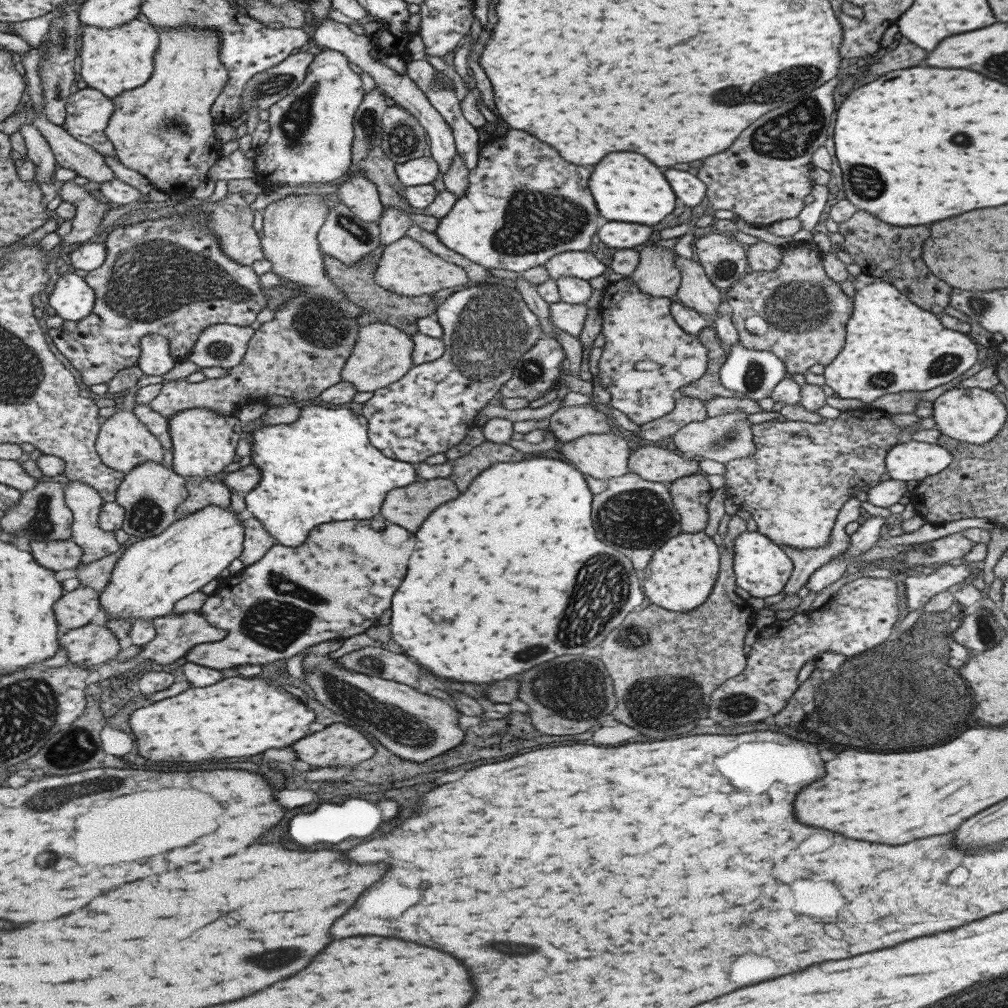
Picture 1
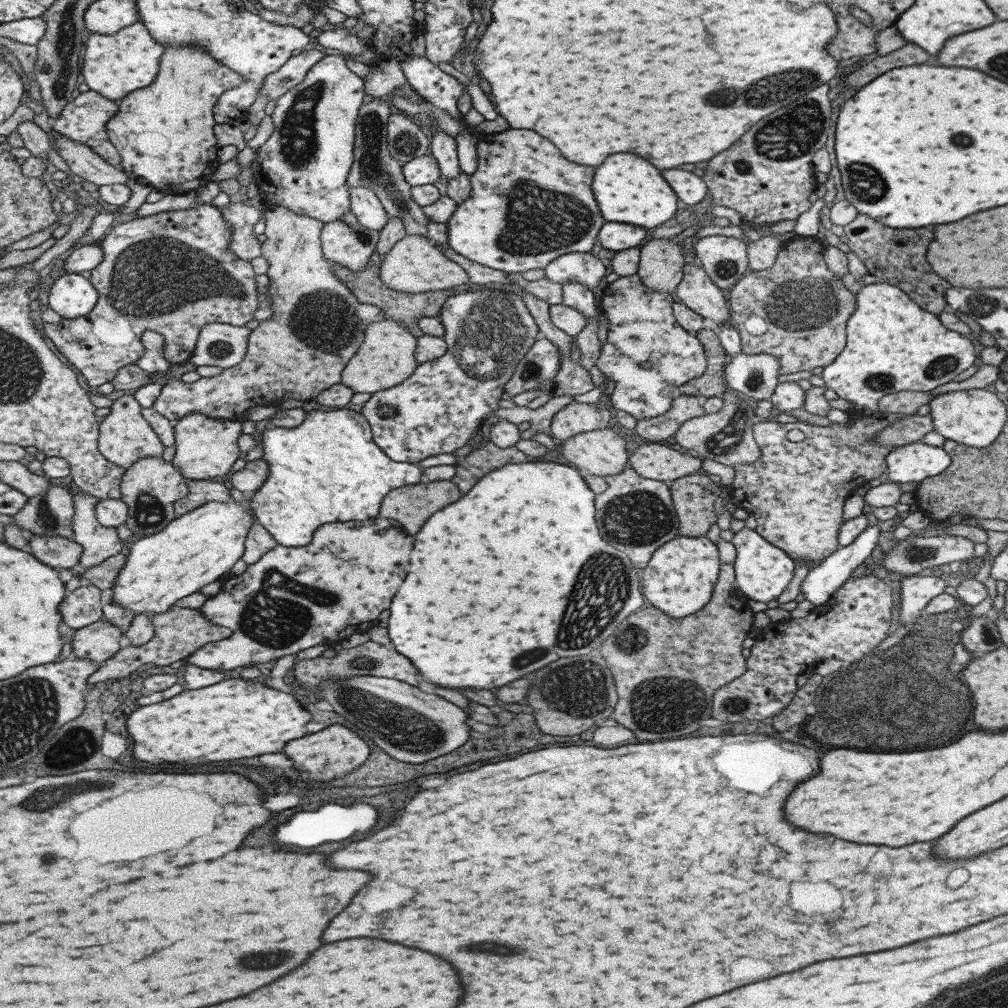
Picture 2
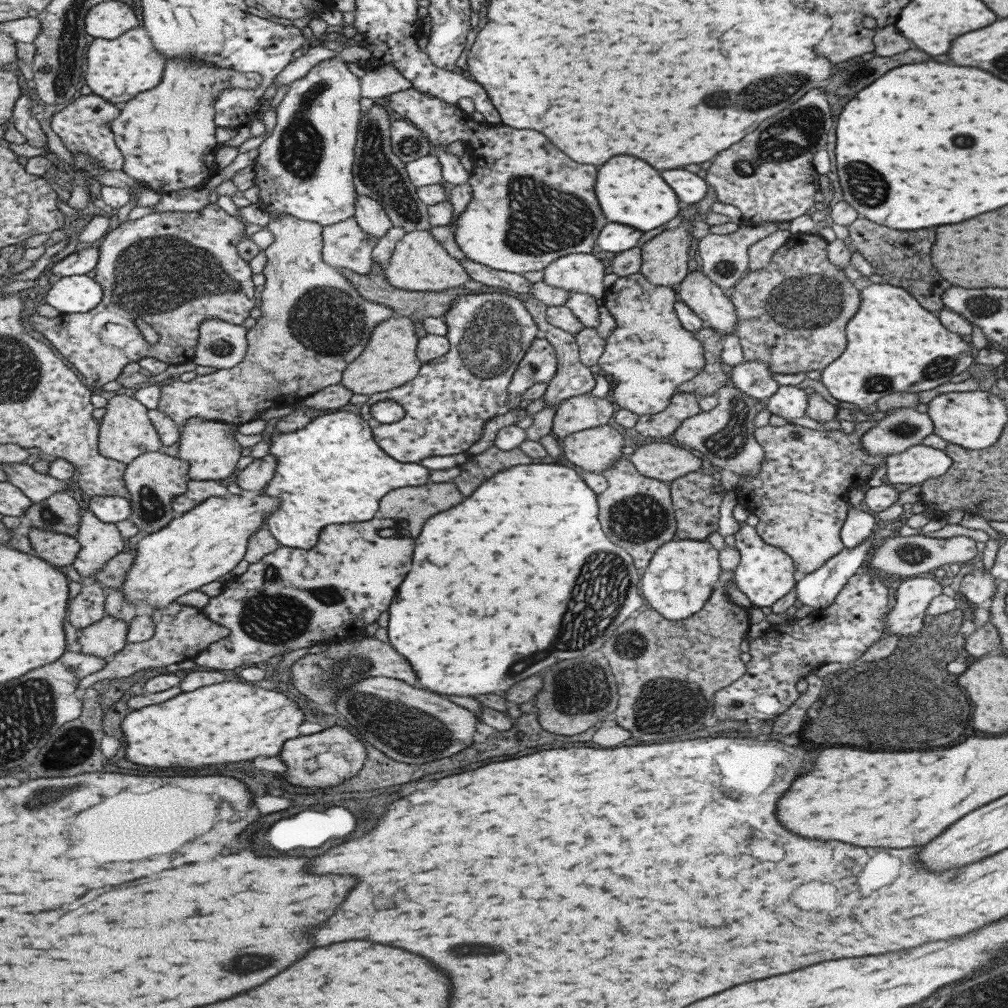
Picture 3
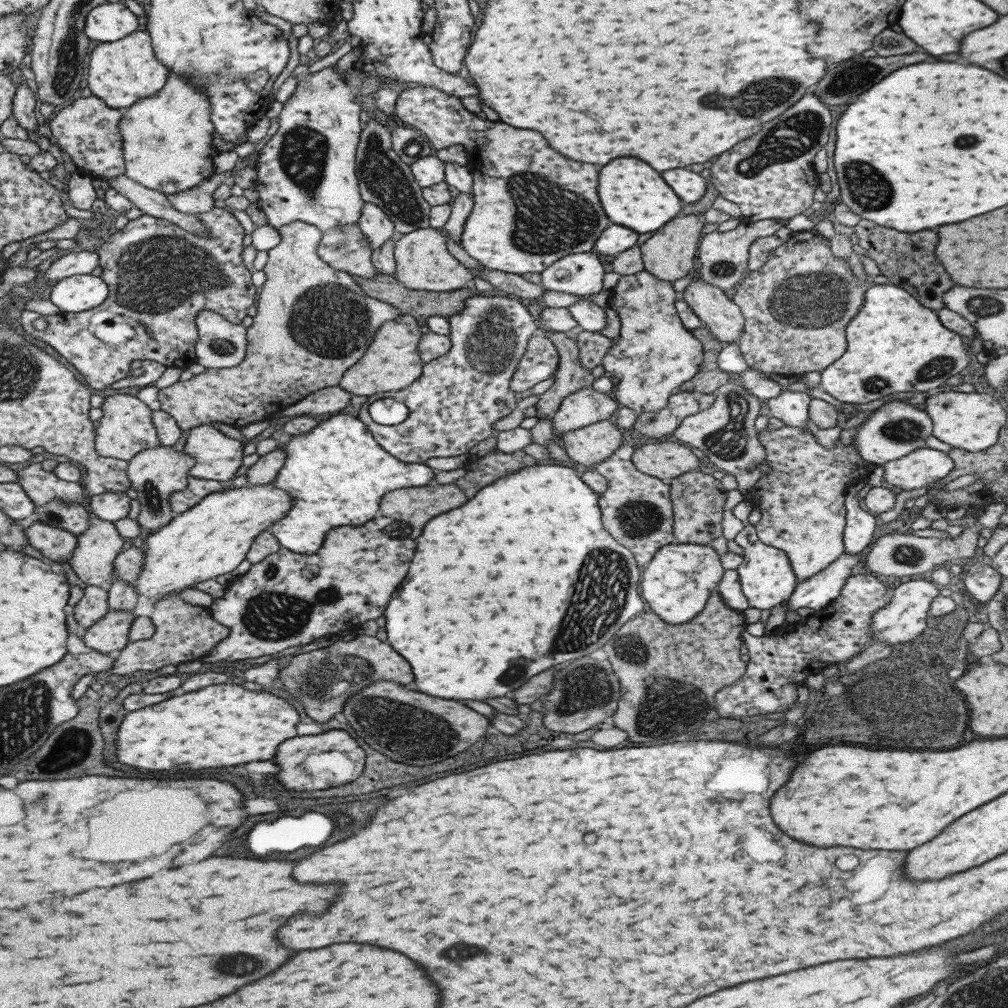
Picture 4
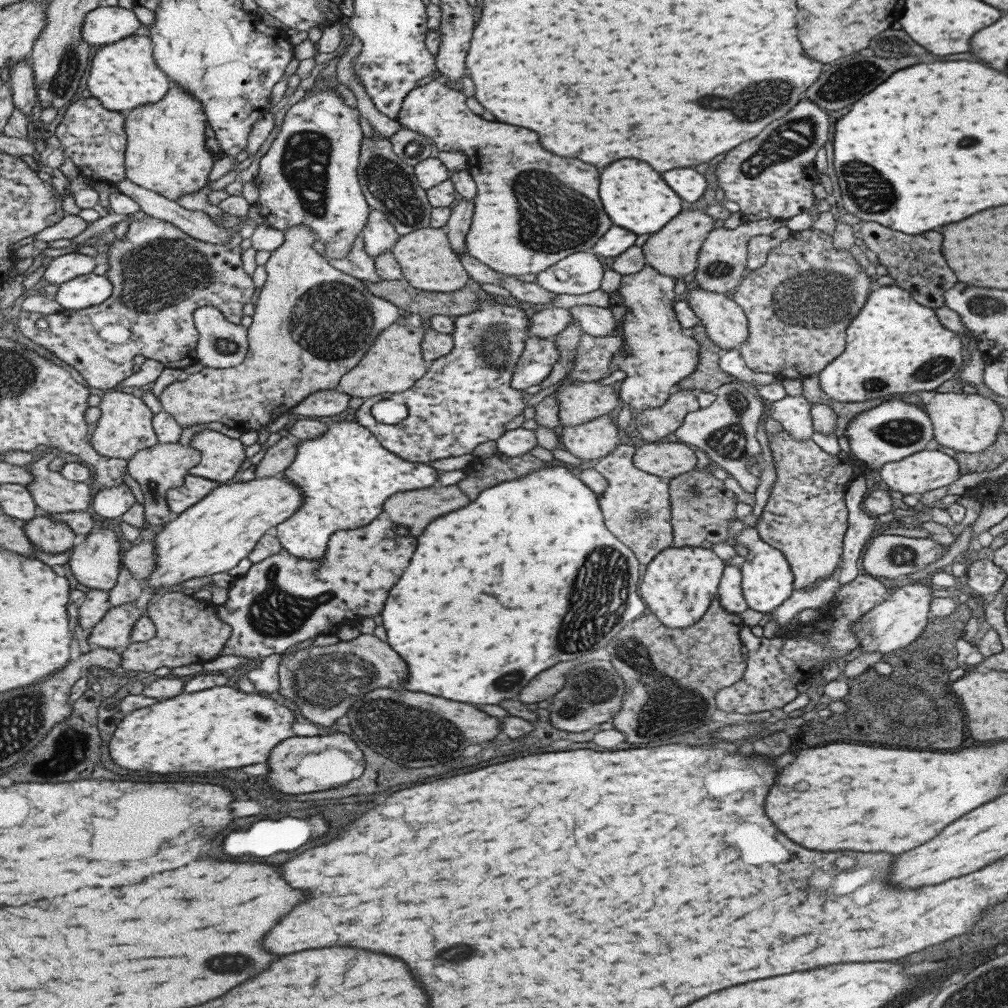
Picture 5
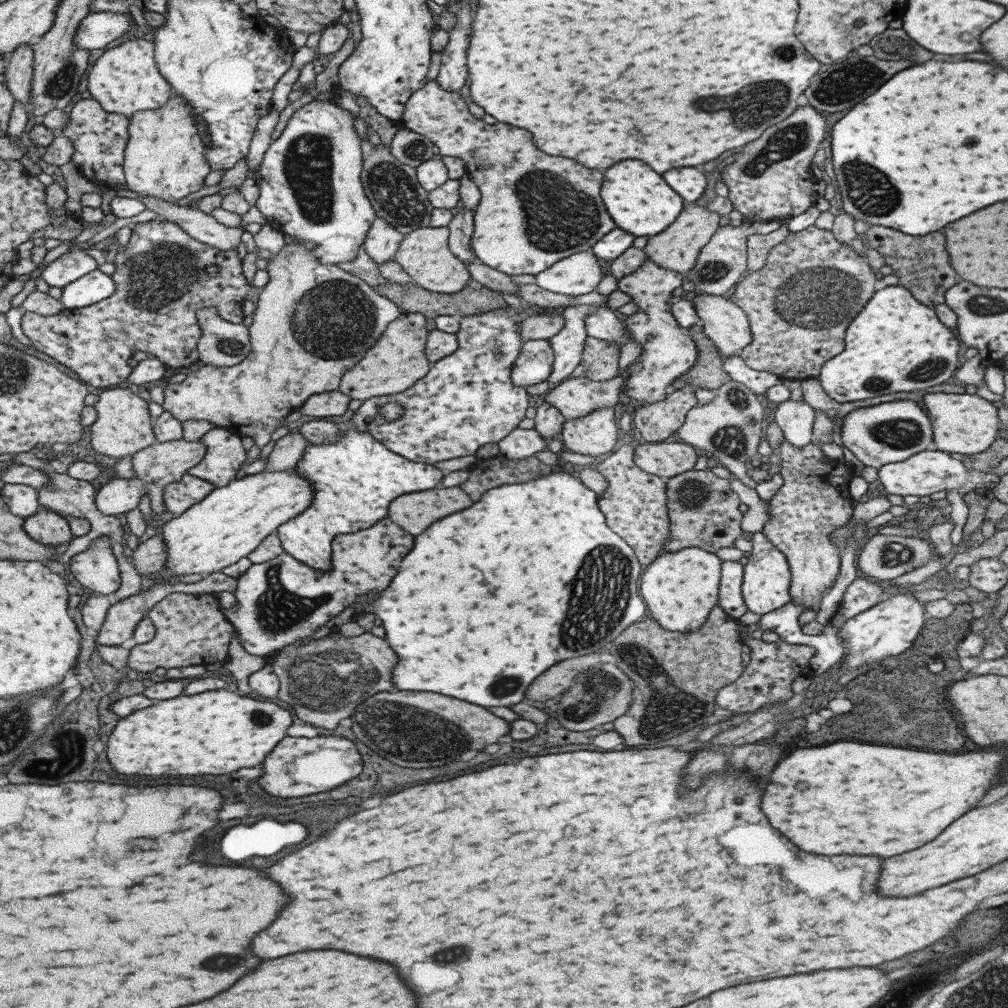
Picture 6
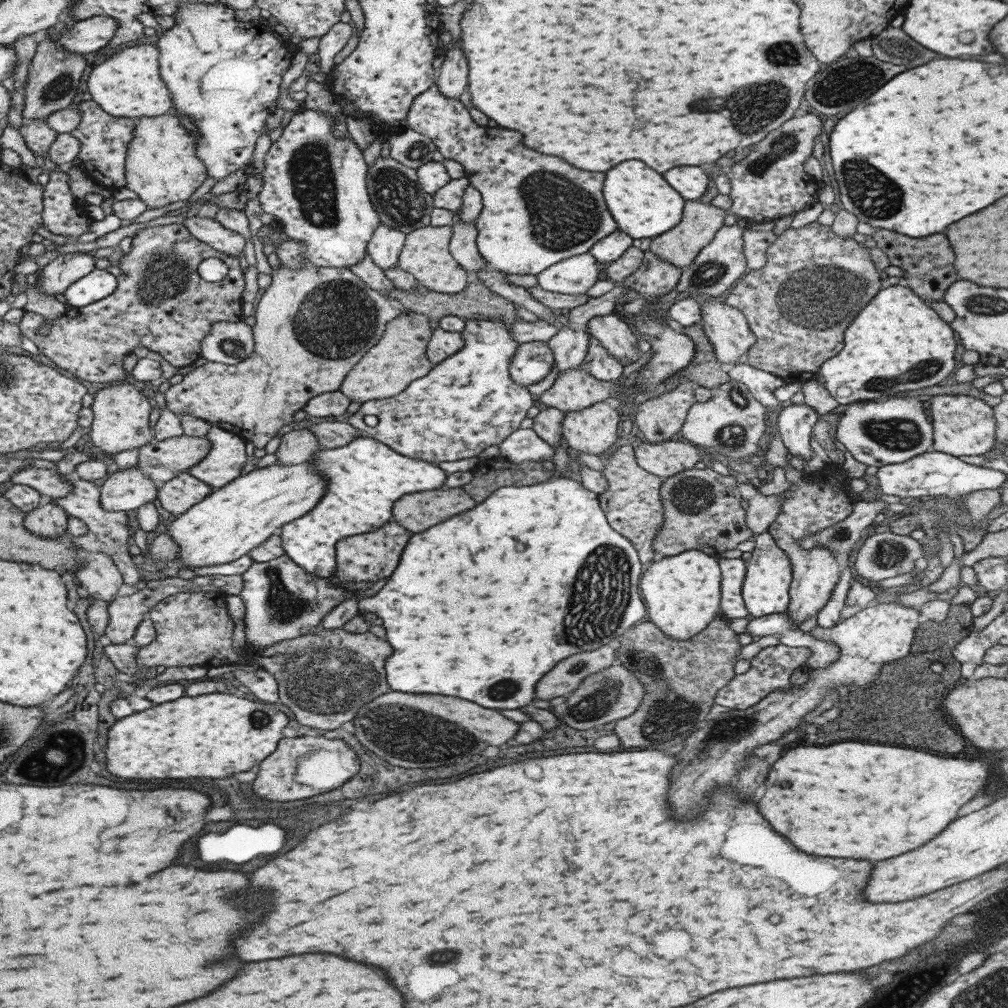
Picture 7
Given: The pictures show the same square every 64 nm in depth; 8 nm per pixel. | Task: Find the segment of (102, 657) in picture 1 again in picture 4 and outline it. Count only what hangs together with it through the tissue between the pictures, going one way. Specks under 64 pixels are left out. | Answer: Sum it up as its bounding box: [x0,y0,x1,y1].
[82,611,135,653]

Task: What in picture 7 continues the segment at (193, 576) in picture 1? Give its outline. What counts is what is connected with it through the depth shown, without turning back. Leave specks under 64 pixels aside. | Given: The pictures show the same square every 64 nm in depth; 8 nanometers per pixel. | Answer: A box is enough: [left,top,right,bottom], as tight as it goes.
[168,461,327,567]

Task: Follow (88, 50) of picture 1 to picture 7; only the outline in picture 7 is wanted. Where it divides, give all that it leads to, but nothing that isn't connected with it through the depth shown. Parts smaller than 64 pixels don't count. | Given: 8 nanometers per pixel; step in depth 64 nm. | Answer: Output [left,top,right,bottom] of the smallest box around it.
[88,44,174,118]

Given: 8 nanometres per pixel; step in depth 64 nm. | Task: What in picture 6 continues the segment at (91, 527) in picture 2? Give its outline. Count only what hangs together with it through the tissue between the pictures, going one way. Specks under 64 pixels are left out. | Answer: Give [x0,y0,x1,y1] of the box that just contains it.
[68,538,121,595]

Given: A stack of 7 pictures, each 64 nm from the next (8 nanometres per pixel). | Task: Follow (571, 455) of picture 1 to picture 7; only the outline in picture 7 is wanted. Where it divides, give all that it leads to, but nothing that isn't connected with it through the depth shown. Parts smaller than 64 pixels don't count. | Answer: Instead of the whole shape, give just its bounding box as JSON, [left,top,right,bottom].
[561,400,620,455]

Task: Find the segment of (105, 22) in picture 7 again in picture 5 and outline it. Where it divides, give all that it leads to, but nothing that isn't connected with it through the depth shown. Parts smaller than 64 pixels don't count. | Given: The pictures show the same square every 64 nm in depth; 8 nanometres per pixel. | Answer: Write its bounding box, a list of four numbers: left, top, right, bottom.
[82,2,140,46]

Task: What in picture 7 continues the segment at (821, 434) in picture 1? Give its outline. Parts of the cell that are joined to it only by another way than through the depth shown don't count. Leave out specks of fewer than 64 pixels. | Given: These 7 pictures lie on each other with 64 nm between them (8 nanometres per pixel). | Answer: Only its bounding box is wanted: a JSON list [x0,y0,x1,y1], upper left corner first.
[768,452,855,630]

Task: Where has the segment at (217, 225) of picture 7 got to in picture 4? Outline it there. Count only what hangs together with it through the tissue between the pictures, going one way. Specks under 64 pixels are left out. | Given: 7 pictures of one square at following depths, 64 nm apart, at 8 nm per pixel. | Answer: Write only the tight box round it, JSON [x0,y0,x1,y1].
[107,174,211,237]

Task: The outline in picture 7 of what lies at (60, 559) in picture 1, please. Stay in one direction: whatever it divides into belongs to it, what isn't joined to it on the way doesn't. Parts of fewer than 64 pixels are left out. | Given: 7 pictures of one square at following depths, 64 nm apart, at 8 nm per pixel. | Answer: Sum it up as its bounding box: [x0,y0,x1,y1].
[23,501,68,537]

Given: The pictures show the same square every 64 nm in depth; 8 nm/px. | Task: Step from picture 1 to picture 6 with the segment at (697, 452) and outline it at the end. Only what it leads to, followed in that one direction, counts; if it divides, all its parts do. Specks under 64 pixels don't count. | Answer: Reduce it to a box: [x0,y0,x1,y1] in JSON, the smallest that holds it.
[677,381,768,489]

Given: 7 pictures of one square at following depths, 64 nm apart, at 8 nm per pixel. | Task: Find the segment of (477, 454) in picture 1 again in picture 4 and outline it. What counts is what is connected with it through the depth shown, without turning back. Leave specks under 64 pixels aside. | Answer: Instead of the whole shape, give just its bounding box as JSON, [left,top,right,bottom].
[456,449,540,498]

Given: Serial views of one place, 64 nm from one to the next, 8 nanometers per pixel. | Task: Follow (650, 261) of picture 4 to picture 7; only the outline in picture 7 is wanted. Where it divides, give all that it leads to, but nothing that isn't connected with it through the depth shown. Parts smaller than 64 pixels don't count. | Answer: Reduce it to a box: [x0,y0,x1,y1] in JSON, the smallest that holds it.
[649,200,729,270]

